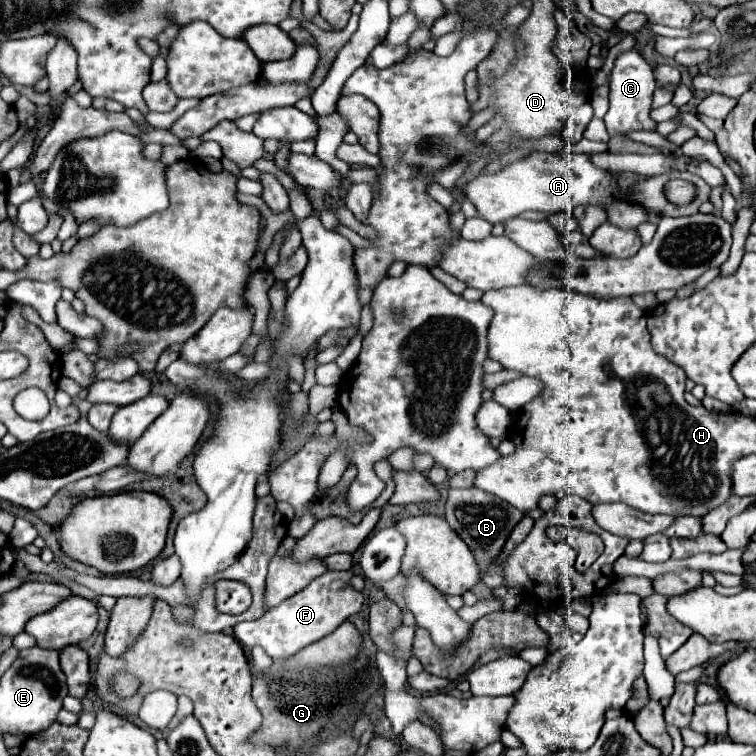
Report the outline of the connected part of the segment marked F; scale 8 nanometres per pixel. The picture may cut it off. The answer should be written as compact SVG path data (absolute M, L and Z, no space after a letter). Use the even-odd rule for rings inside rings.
M354 572L322 574L320 578L314 580L316 588L306 586L302 592L284 600L274 610L268 610L262 618L252 620L252 622L240 622L234 628L236 640L246 650L252 650L254 646L262 646L270 658L290 658L292 654L306 648L308 644L334 632L352 614L360 612L364 596L362 596L362 592L352 588L352 584L350 584L352 576L354 576Z

